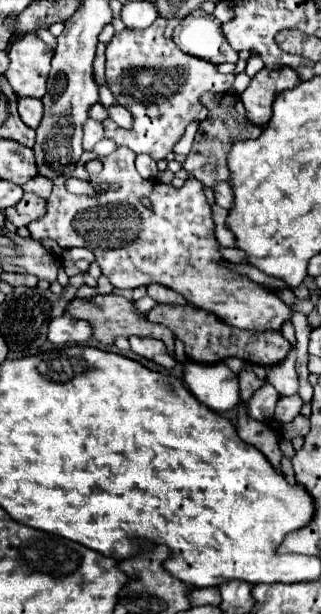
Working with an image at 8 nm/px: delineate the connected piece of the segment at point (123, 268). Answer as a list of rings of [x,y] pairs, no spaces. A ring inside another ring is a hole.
[[[116,148],[104,158],[84,152],[72,176],[90,178],[84,168],[86,162],[100,160],[104,168],[92,180],[100,180],[104,194],[100,198],[76,196],[64,188],[66,176],[56,178],[44,218],[28,226],[32,238],[52,238],[62,248],[88,248],[96,254],[102,274],[114,288],[132,290],[154,282],[164,284],[182,294],[190,304],[216,314],[240,330],[280,330],[284,322],[292,320],[292,310],[274,292],[220,264],[222,256],[214,238],[212,212],[202,192],[202,182],[188,178],[182,188],[174,188],[158,180],[144,180],[134,168],[134,158],[136,154],[128,148]],[[140,198],[150,198],[154,210],[144,208]]]

